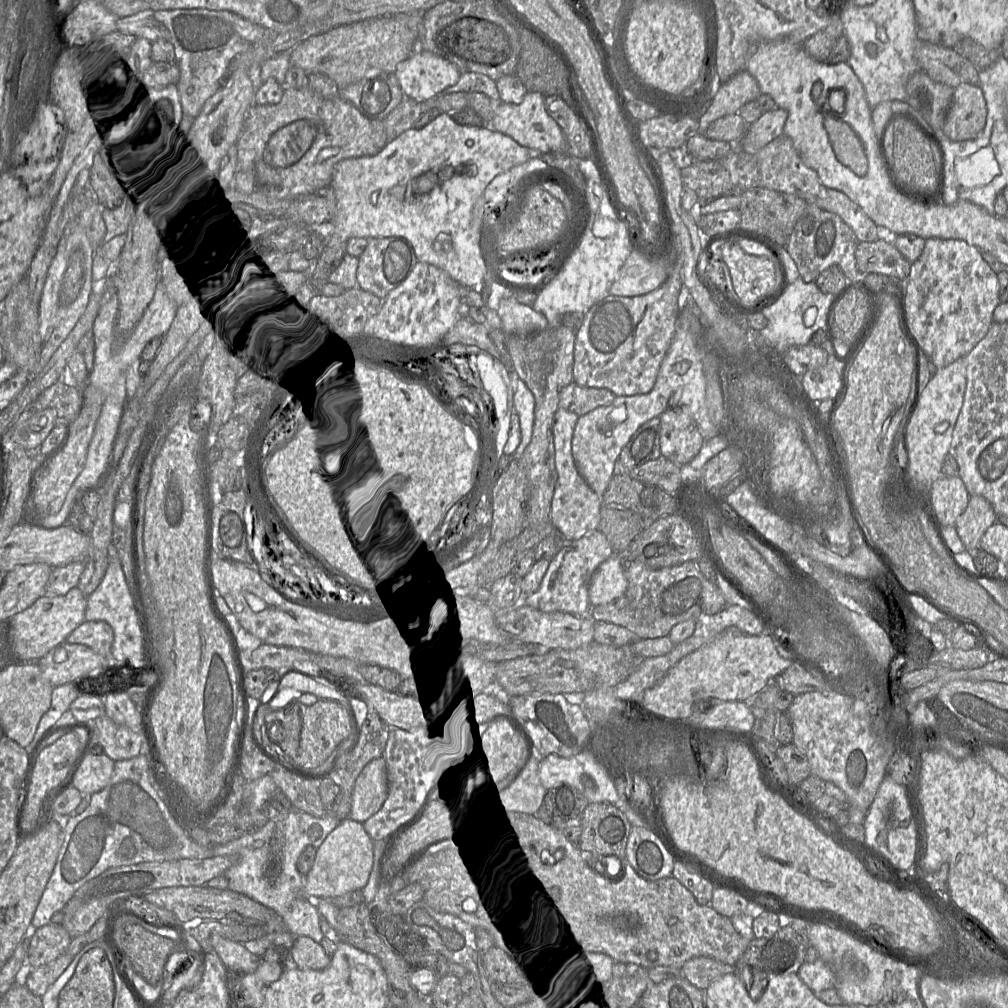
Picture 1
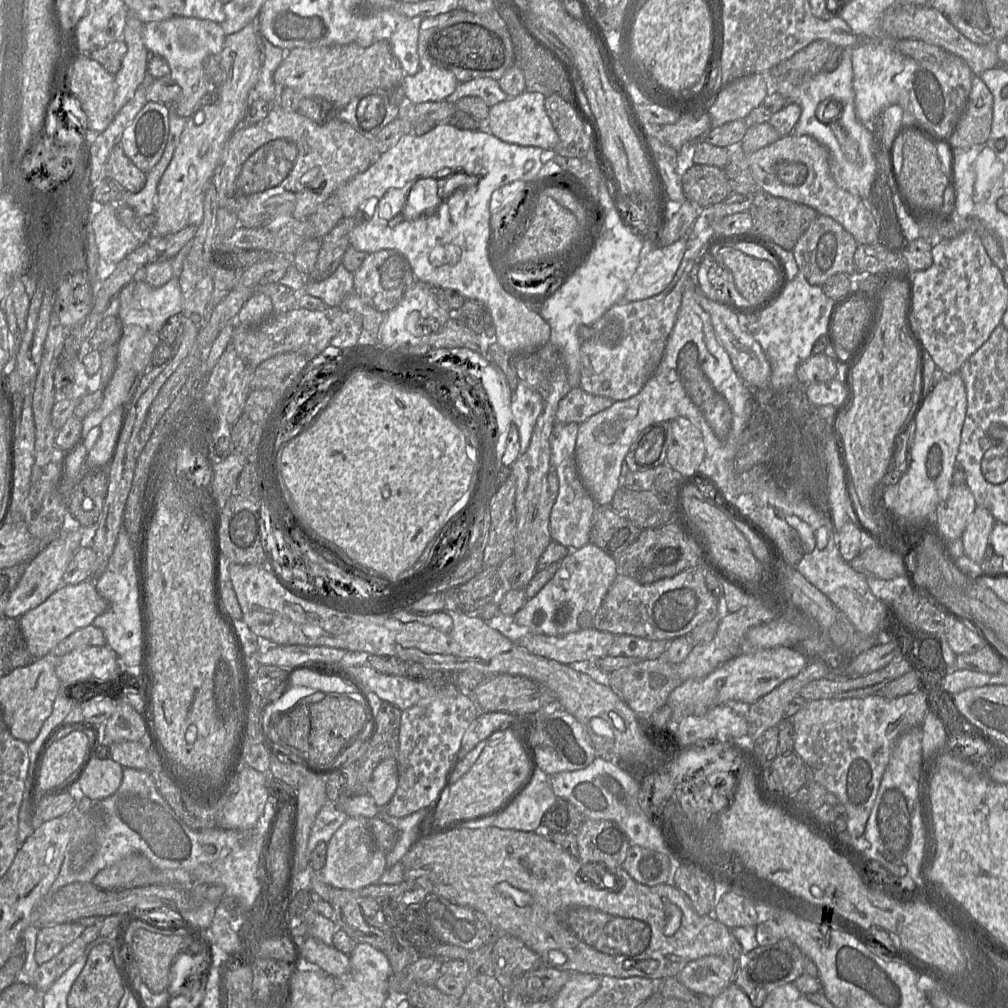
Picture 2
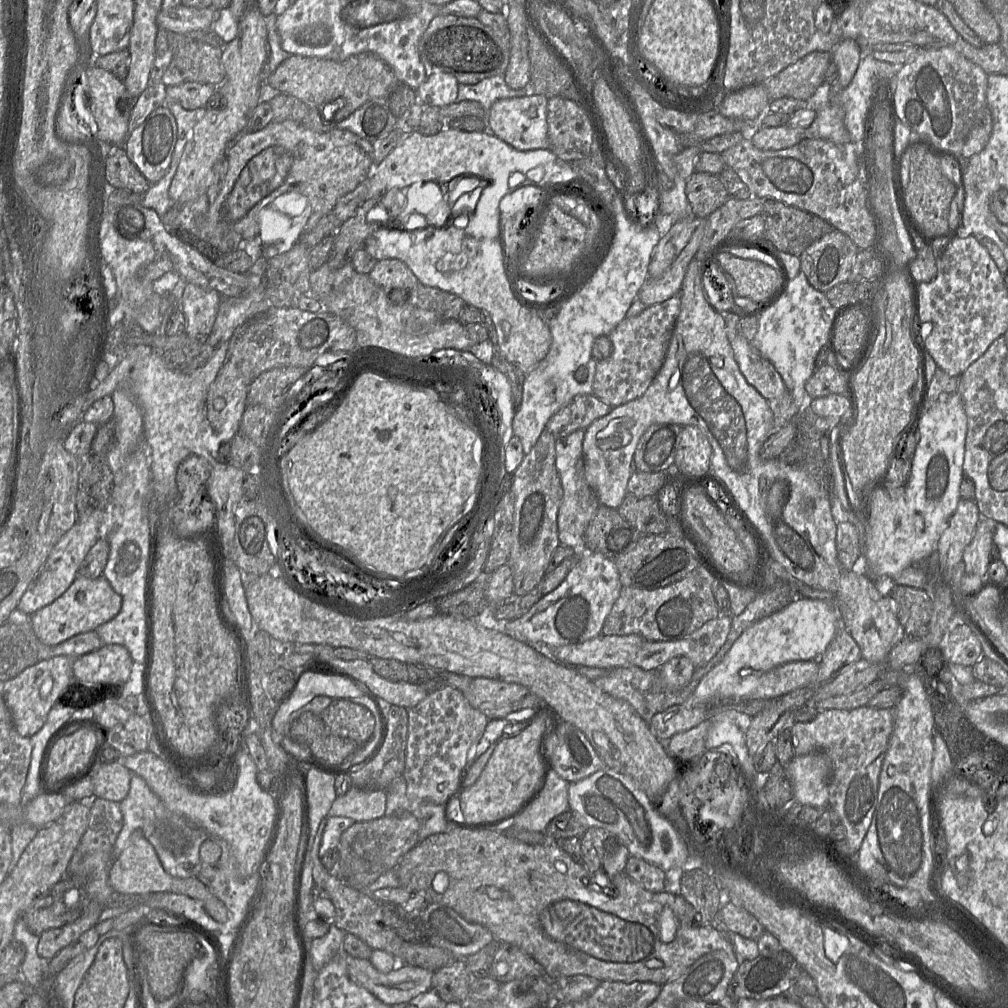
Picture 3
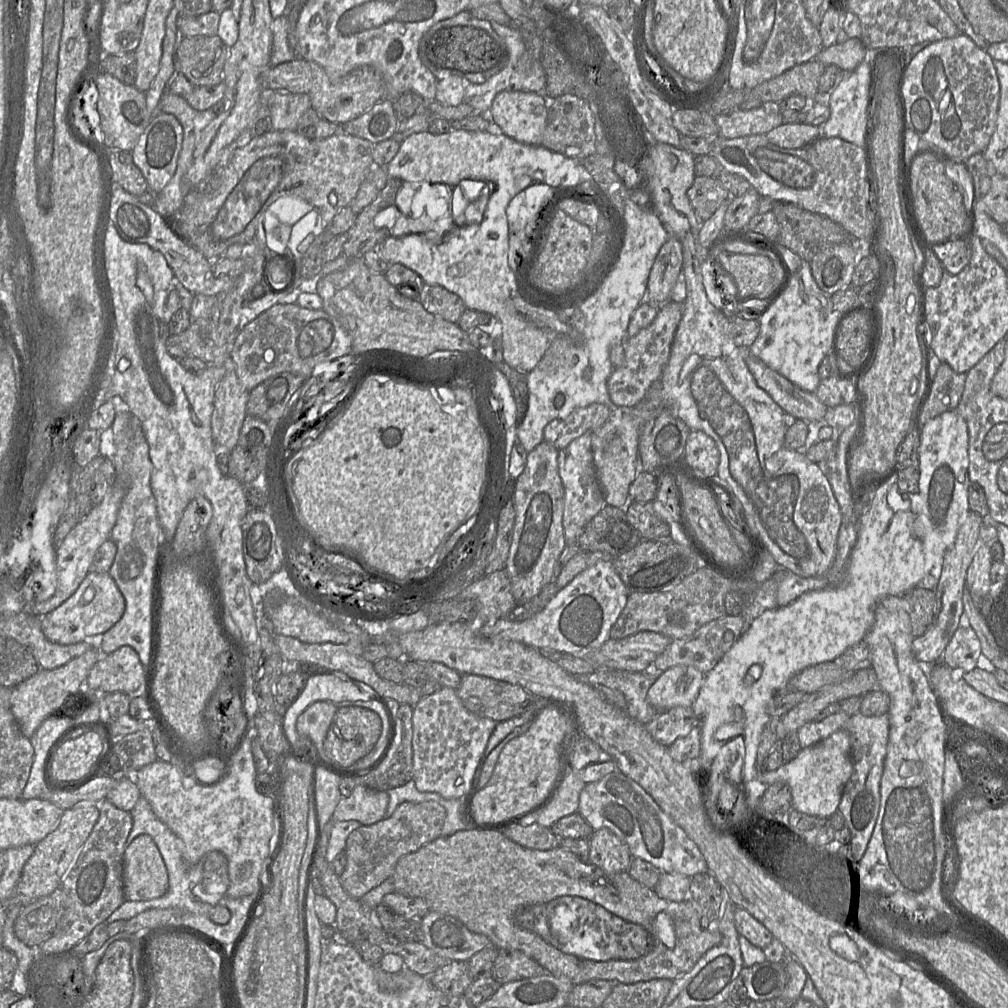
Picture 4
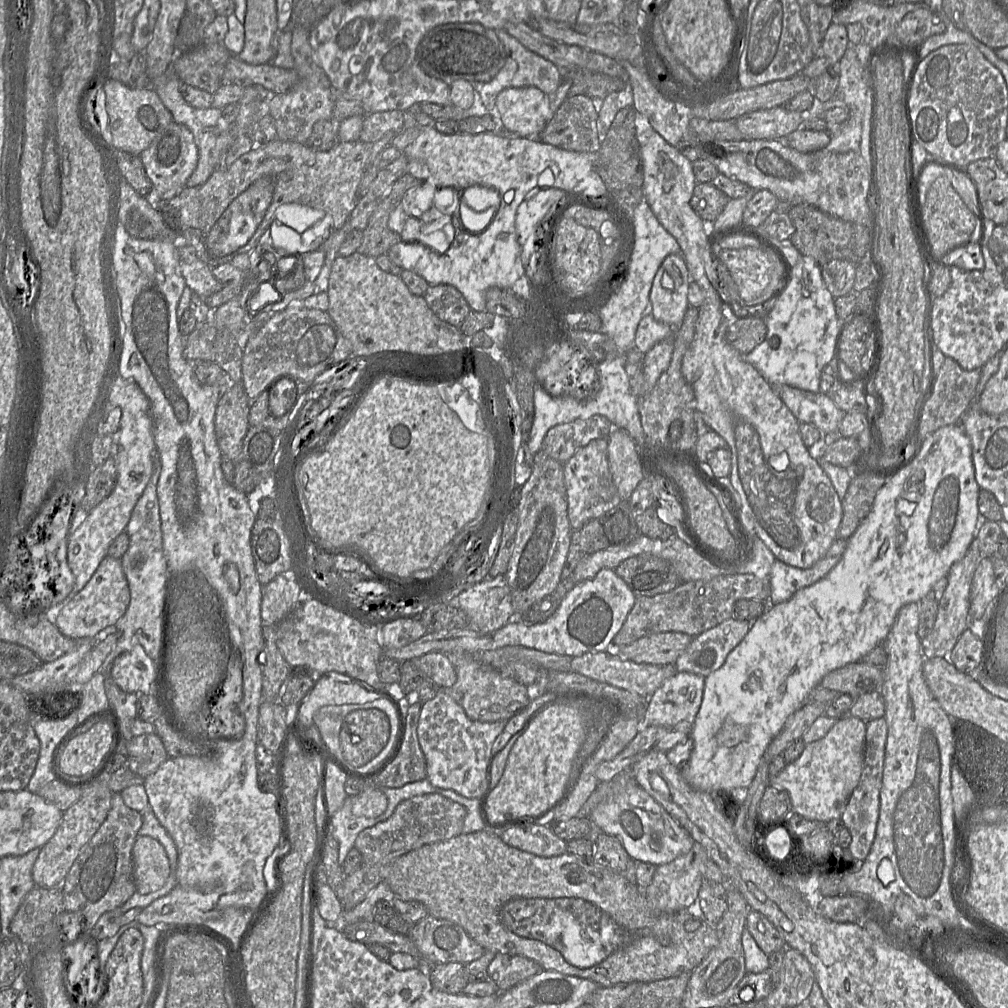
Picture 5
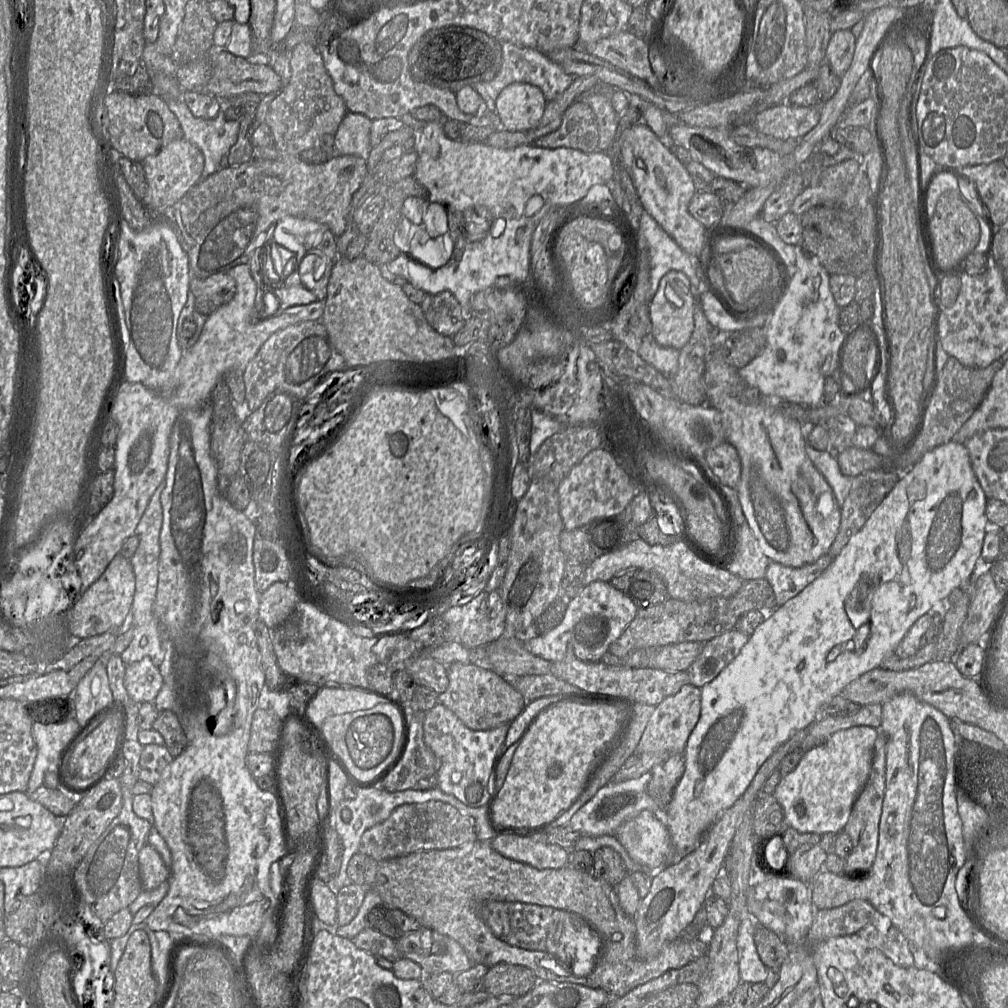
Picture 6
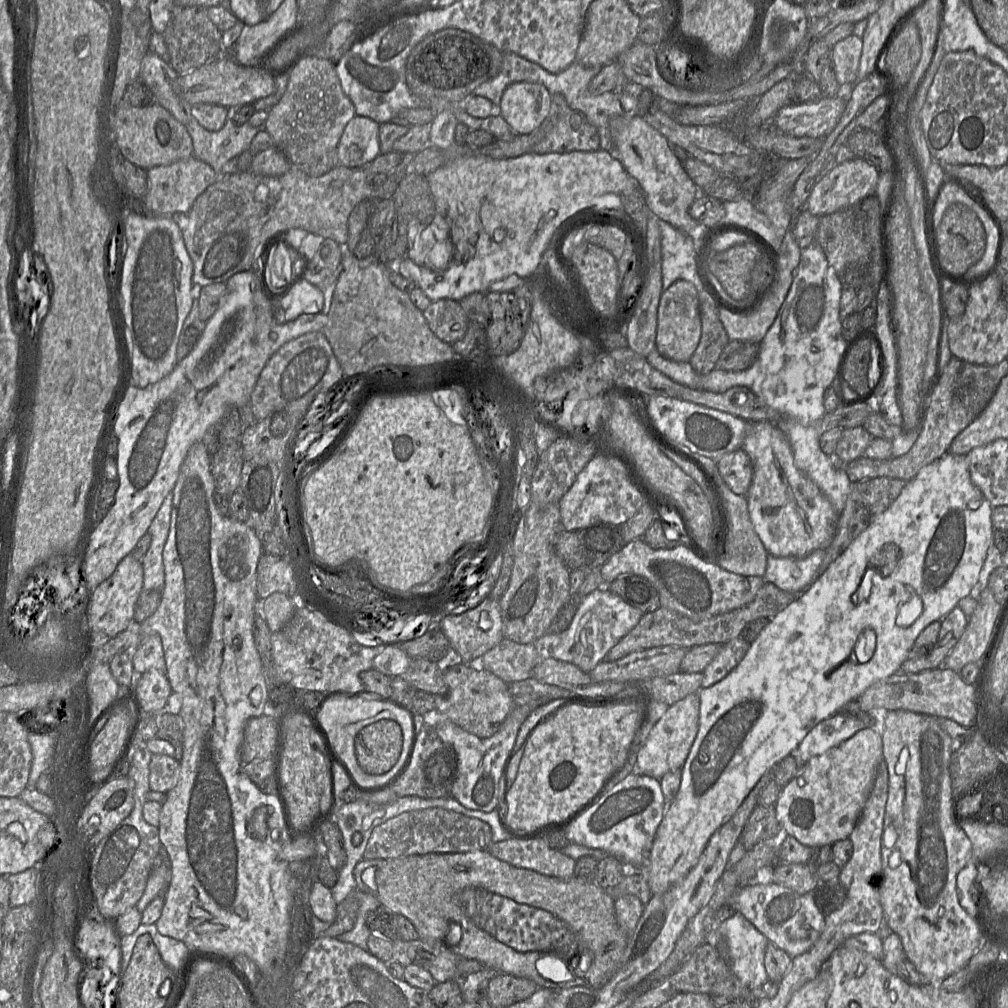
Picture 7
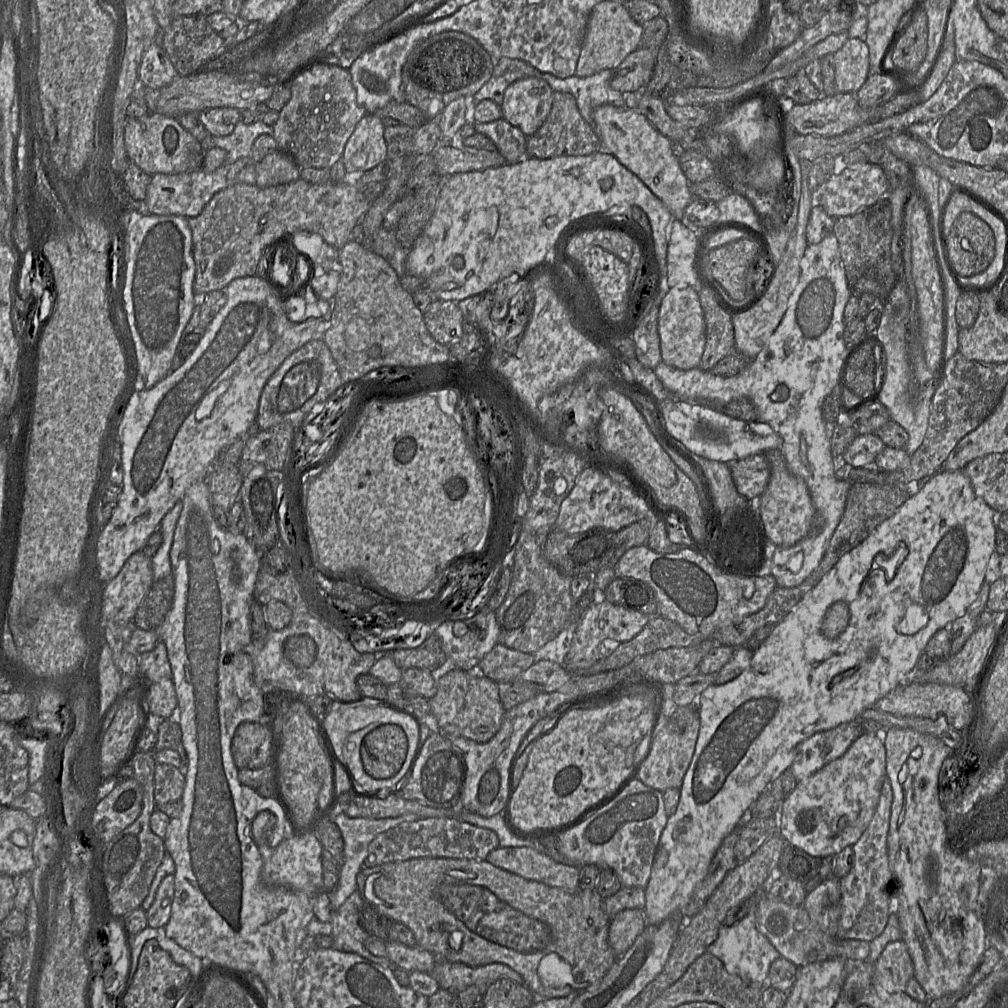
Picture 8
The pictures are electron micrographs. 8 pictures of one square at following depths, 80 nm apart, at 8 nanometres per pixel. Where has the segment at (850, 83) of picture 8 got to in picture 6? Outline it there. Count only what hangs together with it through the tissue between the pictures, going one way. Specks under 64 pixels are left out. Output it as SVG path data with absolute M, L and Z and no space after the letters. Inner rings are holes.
M850 30L833 32L826 50L826 62L840 78L847 72L853 61L857 38Z

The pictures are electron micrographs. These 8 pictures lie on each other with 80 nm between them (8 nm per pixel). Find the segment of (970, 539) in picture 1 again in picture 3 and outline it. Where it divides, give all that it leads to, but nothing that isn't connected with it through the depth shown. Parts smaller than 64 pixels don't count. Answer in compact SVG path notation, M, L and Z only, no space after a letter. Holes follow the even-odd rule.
M980 514L976 533L971 543L965 548L963 562L965 572L987 577L990 565L990 549L997 522Z

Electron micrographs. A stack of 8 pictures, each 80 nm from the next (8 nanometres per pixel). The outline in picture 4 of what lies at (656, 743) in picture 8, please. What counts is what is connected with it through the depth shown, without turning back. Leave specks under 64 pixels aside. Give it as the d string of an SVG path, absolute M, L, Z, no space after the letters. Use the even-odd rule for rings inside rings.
M673 666L657 677L647 692L647 700L658 712L677 706L691 707L703 685L704 675L692 666Z

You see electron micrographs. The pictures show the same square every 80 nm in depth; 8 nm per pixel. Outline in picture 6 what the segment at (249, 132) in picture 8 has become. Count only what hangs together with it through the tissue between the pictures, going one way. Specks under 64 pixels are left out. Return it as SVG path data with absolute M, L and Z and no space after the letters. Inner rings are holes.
M184 99L164 102L167 104L171 112L177 117L183 131L183 137L198 147L204 156L204 168L200 180L205 180L221 167L230 167L226 166L226 156L230 148L238 139L240 126L240 121L229 121L225 118L226 109L232 107L232 105L224 104L224 102L221 101L220 109L216 117L212 119L204 119L194 116L186 105Z

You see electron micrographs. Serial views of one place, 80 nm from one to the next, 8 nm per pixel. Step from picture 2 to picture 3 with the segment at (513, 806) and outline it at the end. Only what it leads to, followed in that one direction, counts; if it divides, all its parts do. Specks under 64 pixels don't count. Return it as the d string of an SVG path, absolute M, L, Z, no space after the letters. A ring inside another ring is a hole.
M550 770L543 791L521 814L507 822L506 828L545 833L554 817L570 809L569 785L570 782Z

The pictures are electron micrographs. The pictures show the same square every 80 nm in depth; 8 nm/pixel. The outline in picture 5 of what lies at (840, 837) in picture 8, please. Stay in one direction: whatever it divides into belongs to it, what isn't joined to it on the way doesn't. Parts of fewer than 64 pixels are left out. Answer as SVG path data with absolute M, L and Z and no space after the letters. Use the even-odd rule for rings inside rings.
M852 716L837 720L827 735L805 746L801 755L775 777L768 786L787 792L792 813L819 822L840 819L847 801L859 783L864 764L866 722Z

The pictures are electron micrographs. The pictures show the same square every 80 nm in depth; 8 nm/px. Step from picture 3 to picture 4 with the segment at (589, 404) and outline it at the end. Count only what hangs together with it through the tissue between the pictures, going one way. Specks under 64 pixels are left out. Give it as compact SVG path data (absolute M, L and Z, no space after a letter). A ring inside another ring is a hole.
M599 403L577 408L566 418L549 422L544 429L544 441L561 450L584 433L592 433L600 428L609 415L610 409Z

